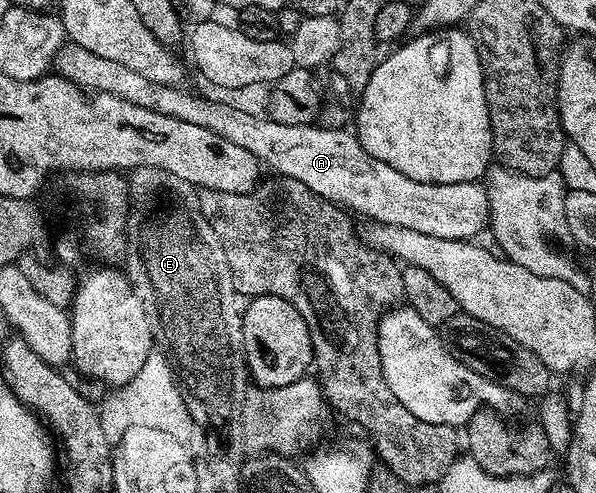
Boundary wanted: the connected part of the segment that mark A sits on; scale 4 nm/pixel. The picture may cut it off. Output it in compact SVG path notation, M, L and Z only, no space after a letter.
M73 44L63 45L59 50L56 70L63 78L81 86L83 91L120 96L128 100L128 104L140 104L140 108L152 108L164 112L164 116L200 124L200 128L208 128L216 132L216 136L224 136L224 140L232 140L232 144L240 144L240 148L252 152L263 167L271 166L275 175L300 180L300 184L313 194L341 204L355 215L363 214L371 223L412 228L412 232L424 232L424 236L464 242L477 239L477 234L482 229L485 231L490 221L489 196L481 181L432 184L412 180L404 176L404 172L396 172L392 164L376 160L376 156L362 147L357 133L349 129L333 130L321 124L276 124L269 116L257 118L226 102L201 102L184 88L155 84L138 72L132 72L132 68L124 68L124 64L104 60L104 56L96 56L96 52Z

